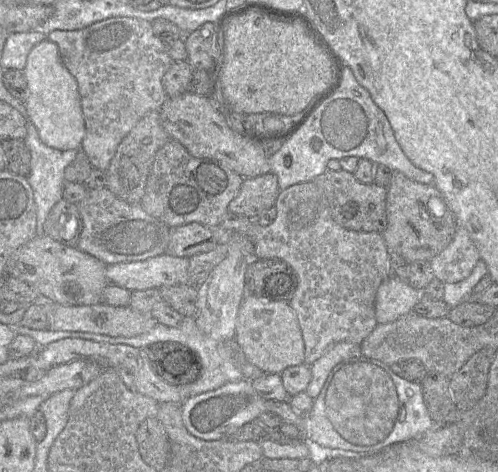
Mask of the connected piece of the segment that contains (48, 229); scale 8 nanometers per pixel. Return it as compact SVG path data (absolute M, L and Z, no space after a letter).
M63 198L49 211L43 225L46 236L66 246L77 246L81 231L82 219L75 203Z

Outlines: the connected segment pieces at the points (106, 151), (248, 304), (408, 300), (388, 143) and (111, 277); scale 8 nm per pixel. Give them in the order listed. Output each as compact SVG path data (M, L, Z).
M113 17L99 22L95 22L79 30L54 30L48 34L47 40L50 40L58 46L60 57L64 66L68 69L68 71L73 75L73 77L77 81L81 108L85 121L85 135L83 137L80 150L87 155L87 158L93 168L106 171L109 167L111 159L113 158L116 152L118 145L123 140L123 138L144 116L146 116L151 111L158 111L161 105L166 100L167 95L164 91L162 79L164 74L171 66L173 60L166 52L165 44L154 35L151 22L138 18Z
M245 296L235 321L234 341L247 360L265 373L280 374L290 366L304 364L302 332L295 311L286 301Z
M393 276L385 279L376 292L375 318L378 324L393 322L408 314L420 298L420 292Z
M345 65L339 89L315 110L304 125L269 158L270 172L277 177L282 191L292 185L312 181L327 170L331 159L354 156L383 164L393 172L422 183L434 184L435 177L416 167L396 141L393 129L382 109L372 100L370 93L356 80Z
M164 253L142 261L106 265L105 272L110 284L133 292L189 284L188 265L188 258Z

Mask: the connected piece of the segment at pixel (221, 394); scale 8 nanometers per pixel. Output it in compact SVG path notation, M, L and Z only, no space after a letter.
M242 379L186 398L182 402L182 420L186 429L193 436L205 441L220 440L230 431L253 422L262 413L268 412L266 403L267 400L256 392L251 381Z

